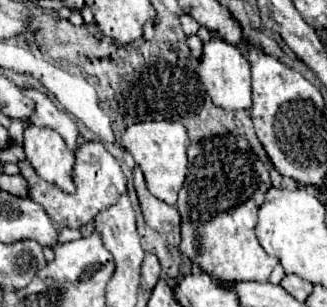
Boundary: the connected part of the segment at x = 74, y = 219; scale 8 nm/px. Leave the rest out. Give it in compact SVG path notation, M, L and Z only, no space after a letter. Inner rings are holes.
M85 142L79 146L79 162L75 162L75 168L73 168L73 182L75 182L77 190L73 194L65 194L55 184L47 184L45 180L41 180L27 160L19 162L17 166L21 170L21 176L29 184L29 198L35 200L37 204L41 204L59 228L85 226L101 210L113 206L119 200L119 196L125 192L125 184L127 184L127 178L121 170L119 162L107 152L107 148L101 142Z

